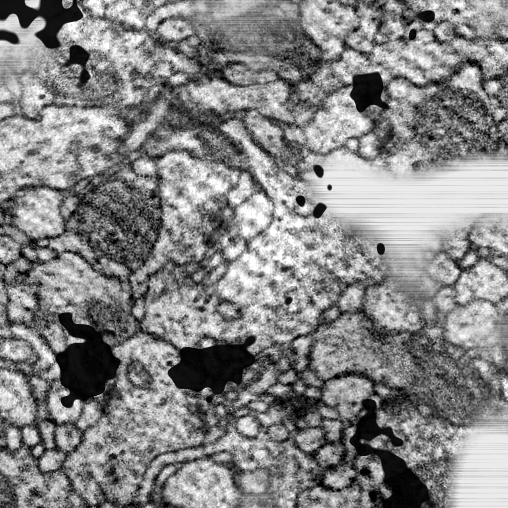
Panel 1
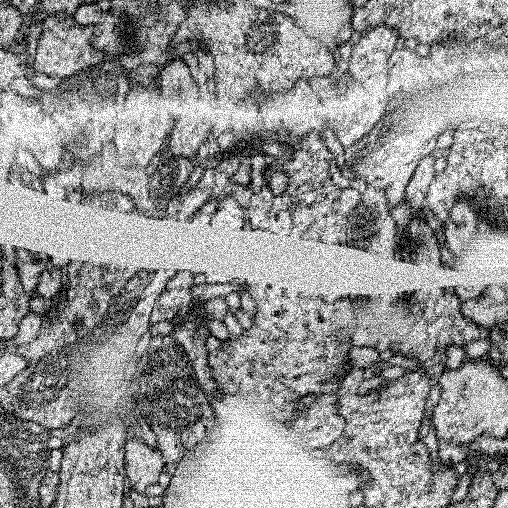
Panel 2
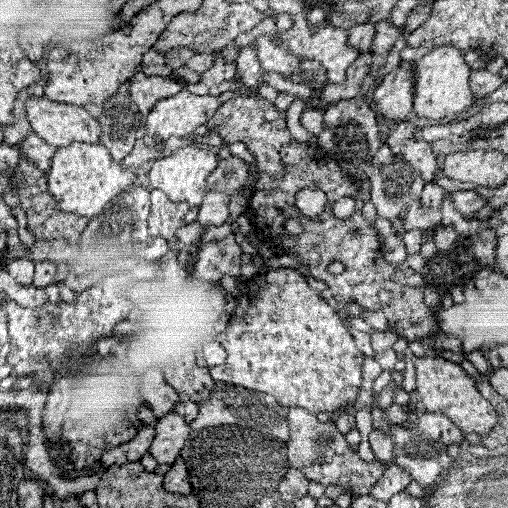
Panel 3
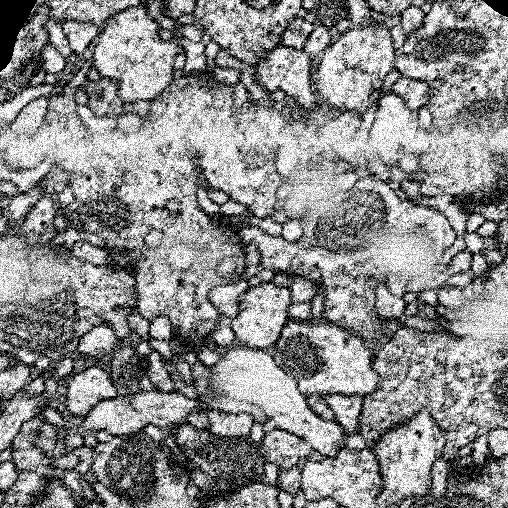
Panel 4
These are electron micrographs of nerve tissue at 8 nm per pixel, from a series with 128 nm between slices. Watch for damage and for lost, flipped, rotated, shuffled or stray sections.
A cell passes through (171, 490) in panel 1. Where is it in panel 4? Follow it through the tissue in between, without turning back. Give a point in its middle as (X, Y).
(129, 49)

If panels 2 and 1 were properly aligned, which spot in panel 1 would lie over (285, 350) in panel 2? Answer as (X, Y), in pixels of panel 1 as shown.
(208, 316)

